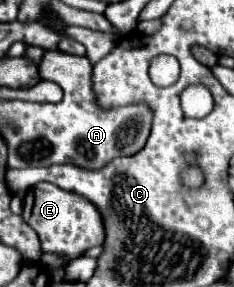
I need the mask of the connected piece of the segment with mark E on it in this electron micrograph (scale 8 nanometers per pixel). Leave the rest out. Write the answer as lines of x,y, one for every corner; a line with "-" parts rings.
37,183
27,193
29,195
23,199
23,217
37,231
43,253
55,253
65,257
65,261
73,261
91,247
105,243
103,217
85,197
63,191
53,183

